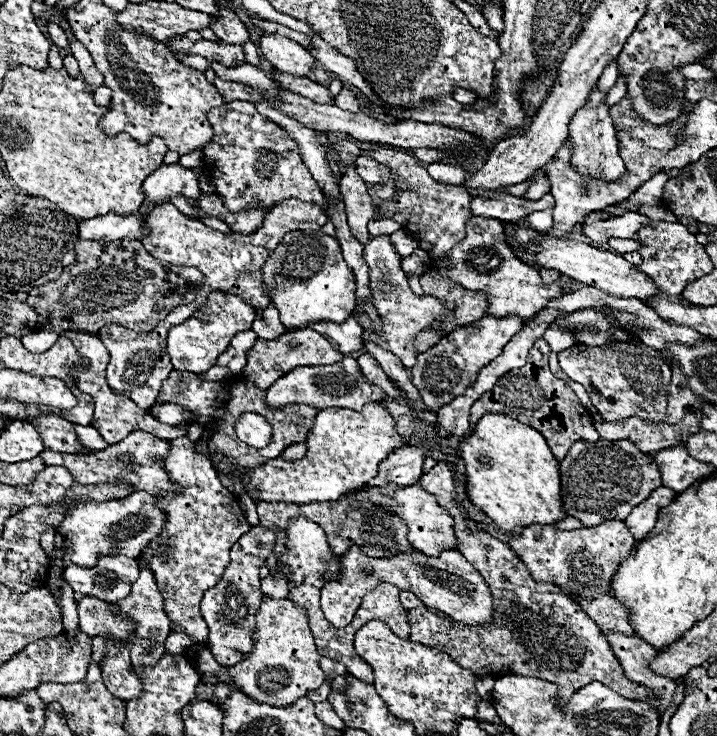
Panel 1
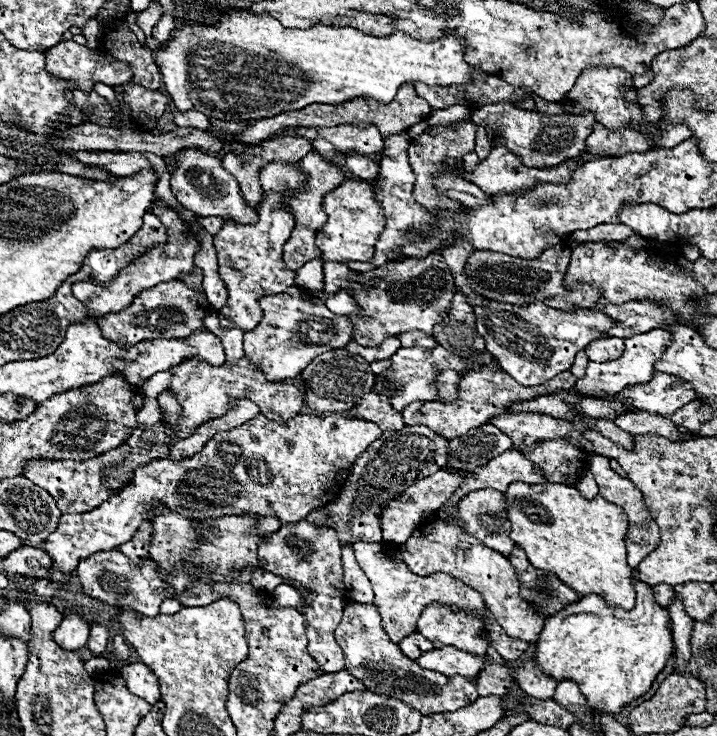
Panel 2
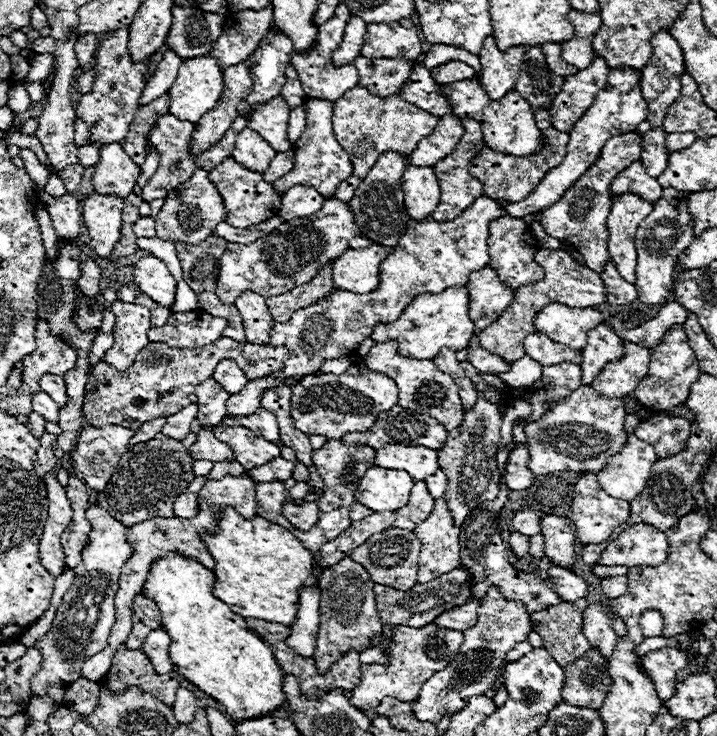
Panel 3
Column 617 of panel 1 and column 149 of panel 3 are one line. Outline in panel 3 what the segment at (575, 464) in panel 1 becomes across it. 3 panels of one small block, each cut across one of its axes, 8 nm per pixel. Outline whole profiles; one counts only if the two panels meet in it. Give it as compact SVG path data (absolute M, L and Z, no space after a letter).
M160 432L154 440L140 442L122 456L108 486L96 494L96 504L126 526L160 516L172 518L174 500L182 492L186 492L188 484L194 480L192 468L194 468L194 458L188 454L182 442L172 440Z

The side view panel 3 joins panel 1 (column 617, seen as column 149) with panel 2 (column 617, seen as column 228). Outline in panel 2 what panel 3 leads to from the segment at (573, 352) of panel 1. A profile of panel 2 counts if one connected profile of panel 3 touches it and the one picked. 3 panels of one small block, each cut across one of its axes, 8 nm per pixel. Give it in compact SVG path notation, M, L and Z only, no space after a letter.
M598 338L594 342L588 344L588 348L584 350L588 354L590 360L616 360L618 356L622 356L624 352L624 340L622 338Z

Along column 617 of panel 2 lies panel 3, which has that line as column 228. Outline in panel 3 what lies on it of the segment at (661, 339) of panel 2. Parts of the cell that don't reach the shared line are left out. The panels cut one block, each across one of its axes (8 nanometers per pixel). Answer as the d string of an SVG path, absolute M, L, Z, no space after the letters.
M222 360L216 366L212 378L218 380L218 384L222 384L222 388L226 388L226 392L230 392L230 394L240 392L248 382L246 374L234 364L234 360Z

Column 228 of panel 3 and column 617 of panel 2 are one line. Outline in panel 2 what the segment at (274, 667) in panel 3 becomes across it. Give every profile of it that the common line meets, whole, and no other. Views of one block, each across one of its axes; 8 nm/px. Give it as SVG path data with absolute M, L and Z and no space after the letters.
M634 580L634 588L636 588L636 606L632 610L610 608L610 606L606 606L606 602L600 596L590 594L590 596L584 596L578 602L566 606L562 612L548 616L544 630L540 632L540 636L536 640L534 660L536 660L538 668L542 672L546 672L546 676L554 678L556 682L574 680L578 684L582 696L586 696L586 702L590 704L590 710L594 714L606 712L610 716L616 716L618 712L622 712L622 708L626 704L630 704L632 700L640 698L644 692L650 690L652 682L664 668L666 660L672 656L668 610L660 608L654 602L652 586L648 586L640 580Z

